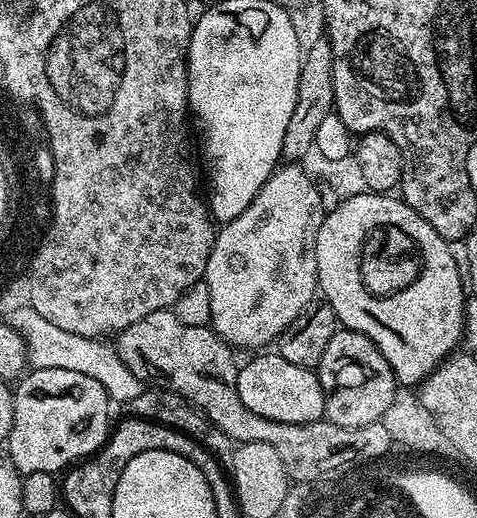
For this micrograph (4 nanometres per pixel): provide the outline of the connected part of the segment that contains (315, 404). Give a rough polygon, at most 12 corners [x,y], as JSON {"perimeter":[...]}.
{"perimeter":[[262,351],[238,370],[248,411],[285,425],[323,420],[315,370]]}

